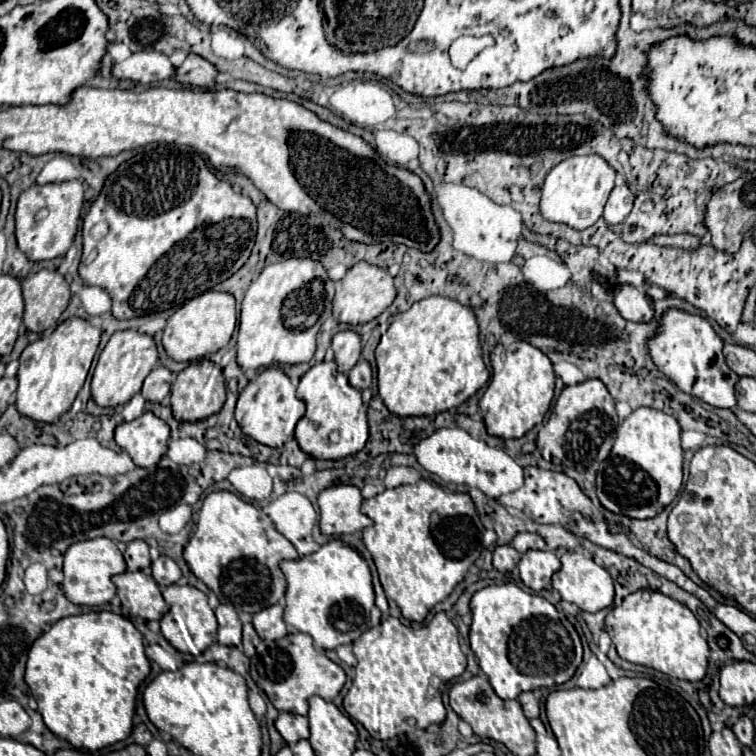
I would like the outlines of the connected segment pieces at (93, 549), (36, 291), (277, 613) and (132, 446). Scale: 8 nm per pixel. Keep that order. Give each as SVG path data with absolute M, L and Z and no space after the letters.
M104 537L88 539L88 541L74 543L64 553L64 581L60 587L64 595L76 605L104 605L116 593L112 575L124 571L126 571L124 557L112 539L104 539Z
M58 271L30 273L22 281L22 291L26 305L24 325L36 333L52 329L70 303L70 285Z
M270 605L252 617L252 625L262 639L282 639L288 629L282 619L282 605Z
M150 411L116 427L116 443L128 451L128 455L132 455L132 461L138 467L158 463L166 451L168 437L170 427Z

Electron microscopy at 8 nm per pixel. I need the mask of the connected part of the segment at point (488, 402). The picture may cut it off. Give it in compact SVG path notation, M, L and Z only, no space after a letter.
M514 341L510 345L498 343L490 353L490 363L492 379L479 400L479 409L486 414L484 415L486 429L490 435L500 439L522 437L532 427L540 425L546 411L550 409L556 381L552 361L538 347L526 341Z

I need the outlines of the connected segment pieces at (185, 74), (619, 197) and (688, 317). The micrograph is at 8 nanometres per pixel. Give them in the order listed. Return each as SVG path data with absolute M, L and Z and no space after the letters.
M190 53L184 59L184 63L176 67L176 75L174 75L174 79L182 85L192 85L202 89L212 89L214 77L216 77L214 65L194 53Z
M616 185L612 189L612 193L610 193L610 199L608 199L606 207L604 207L602 217L604 217L604 221L608 225L622 223L628 217L628 213L632 211L632 207L634 207L634 195L628 189L628 185Z
M670 307L654 335L648 339L648 355L660 373L670 377L684 393L700 397L714 407L736 407L734 383L738 375L724 363L722 339L716 335L706 317Z

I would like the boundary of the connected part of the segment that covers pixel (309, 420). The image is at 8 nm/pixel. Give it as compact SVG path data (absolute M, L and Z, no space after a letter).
M322 361L310 367L300 379L298 395L306 401L306 415L296 425L296 441L302 451L312 455L314 459L342 459L346 455L358 453L364 447L368 439L368 406L363 403L362 393L348 383L348 377L336 371L336 361Z

